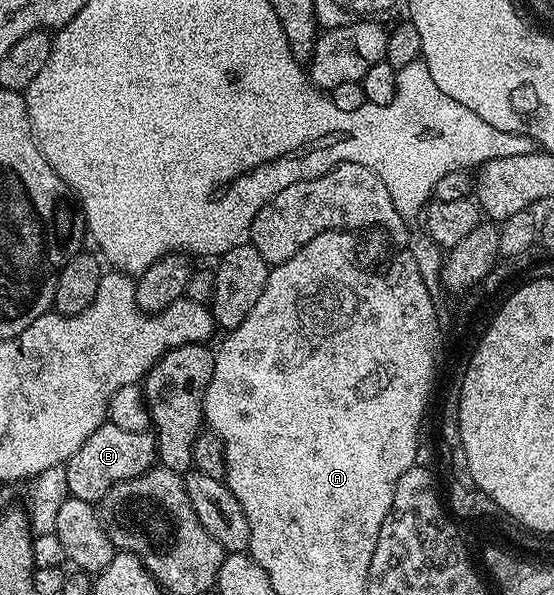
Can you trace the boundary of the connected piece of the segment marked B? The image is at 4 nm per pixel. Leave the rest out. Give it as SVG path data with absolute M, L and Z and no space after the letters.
M105 422L100 428L93 430L93 434L85 438L81 450L77 450L77 454L73 454L67 460L65 478L68 493L78 500L102 501L104 494L113 485L145 474L156 460L155 438L150 431L121 430L121 426Z

